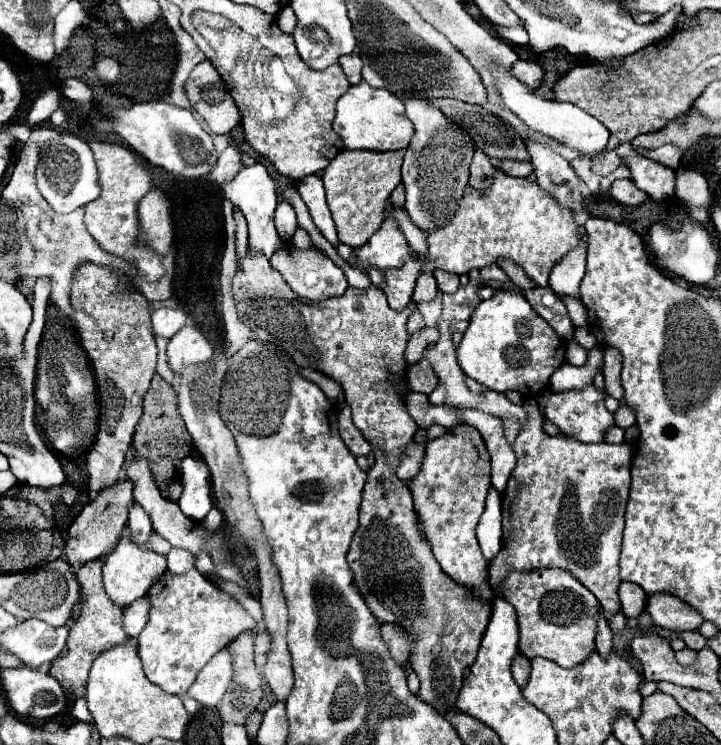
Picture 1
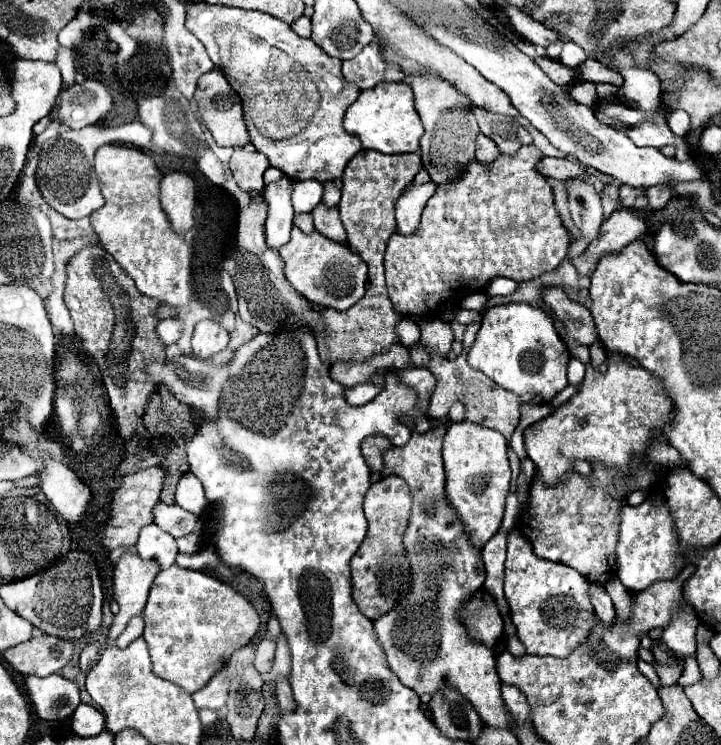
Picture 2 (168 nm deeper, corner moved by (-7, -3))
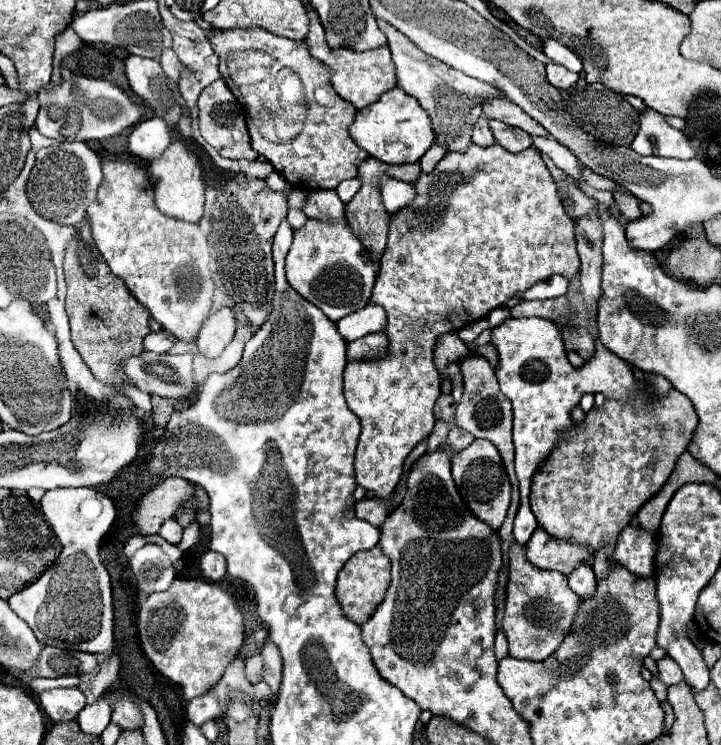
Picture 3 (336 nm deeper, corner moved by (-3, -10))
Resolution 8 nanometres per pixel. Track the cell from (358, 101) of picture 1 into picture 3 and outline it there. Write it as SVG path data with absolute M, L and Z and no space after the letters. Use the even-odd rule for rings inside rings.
M398 86L384 92L378 102L358 110L356 120L350 126L350 136L372 158L378 158L386 164L418 162L436 140L436 134L432 132L432 120L428 120L428 112L424 112L416 98L408 96Z

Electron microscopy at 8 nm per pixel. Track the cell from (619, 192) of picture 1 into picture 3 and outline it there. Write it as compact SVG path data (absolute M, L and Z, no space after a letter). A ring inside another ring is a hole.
M614 192L614 200L618 210L628 218L628 220L638 220L642 216L640 208L638 208L638 200L628 194L628 192Z

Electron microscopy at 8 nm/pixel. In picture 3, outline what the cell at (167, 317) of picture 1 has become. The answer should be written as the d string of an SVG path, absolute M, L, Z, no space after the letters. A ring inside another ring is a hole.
M166 330L150 332L150 334L144 338L144 350L164 354L164 352L168 352L168 350L172 348L174 342L176 342L176 338L172 338L170 332L166 332Z

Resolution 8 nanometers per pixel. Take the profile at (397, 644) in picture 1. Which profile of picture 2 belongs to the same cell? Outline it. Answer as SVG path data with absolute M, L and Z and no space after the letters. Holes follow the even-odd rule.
M442 423L426 433L412 431L404 447L392 447L384 453L384 473L402 477L414 495L410 523L404 533L404 547L412 569L412 589L392 611L374 621L374 629L388 655L390 669L406 687L420 695L432 695L446 681L470 699L486 725L510 729L510 715L504 711L500 697L494 651L466 639L466 629L456 619L462 601L484 585L484 569L482 555L470 547L444 495L442 439L446 429L448 427Z

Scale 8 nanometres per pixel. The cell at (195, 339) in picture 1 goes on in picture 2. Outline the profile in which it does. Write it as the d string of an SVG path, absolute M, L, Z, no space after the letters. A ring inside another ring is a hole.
M200 321L192 335L192 355L200 359L214 357L228 345L228 331L216 321Z

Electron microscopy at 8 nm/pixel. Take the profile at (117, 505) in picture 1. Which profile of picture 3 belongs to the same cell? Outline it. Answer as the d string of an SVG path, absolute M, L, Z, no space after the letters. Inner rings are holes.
M166 478L156 488L152 488L146 496L142 496L140 504L134 510L136 530L144 536L158 534L160 524L164 520L174 518L192 498L194 484L182 478Z

